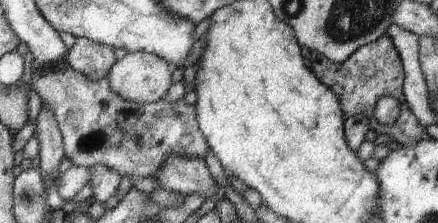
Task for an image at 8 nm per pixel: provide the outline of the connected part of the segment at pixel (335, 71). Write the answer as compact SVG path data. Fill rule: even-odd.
M387 33L381 35L371 44L357 49L344 63L335 64L321 53L311 51L307 64L309 64L310 70L315 73L315 76L337 95L345 119L356 114L366 116L370 130L375 131L377 135L390 135L396 142L406 141L405 136L408 135L412 128L418 127L419 121L410 111L403 94L403 81L405 78L403 63L391 37ZM384 96L394 97L400 104L401 110L398 119L391 126L380 125L374 119L374 106Z

